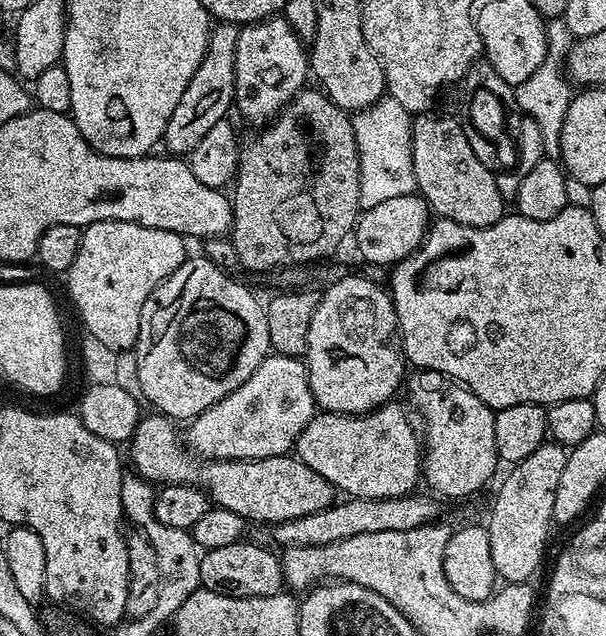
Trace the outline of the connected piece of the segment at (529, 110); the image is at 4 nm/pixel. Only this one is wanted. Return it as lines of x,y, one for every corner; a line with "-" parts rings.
547,19
546,57
540,66
540,70
536,70
536,74
532,74
532,78
527,78
526,81
513,85
516,102
519,103
522,112
531,116
537,124
542,125
545,143
551,144
551,146
558,143
558,135
562,133
562,123
568,114
568,106
572,99
572,91
570,92
572,84
564,71
564,65
575,41
576,37
568,30
565,19

